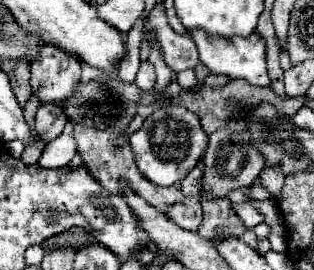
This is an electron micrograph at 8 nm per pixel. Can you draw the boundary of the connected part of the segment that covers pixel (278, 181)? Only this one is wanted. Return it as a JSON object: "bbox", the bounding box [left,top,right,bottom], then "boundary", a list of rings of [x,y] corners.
{"bbox":[259,169,283,203],"boundary":[[[267,169],[267,171],[263,171],[263,177],[259,179],[261,183],[263,183],[263,187],[271,193],[271,199],[275,201],[275,203],[279,203],[279,195],[281,195],[281,187],[283,187],[283,175],[279,175],[279,171],[275,171],[275,169]]]}

